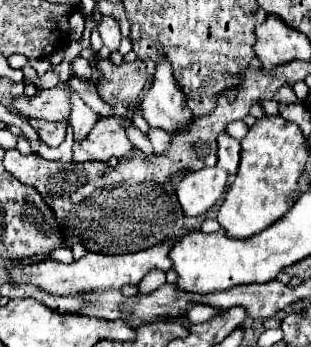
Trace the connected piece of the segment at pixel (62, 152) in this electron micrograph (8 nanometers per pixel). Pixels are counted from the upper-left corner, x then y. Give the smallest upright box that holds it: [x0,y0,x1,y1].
[30,124,74,163]

